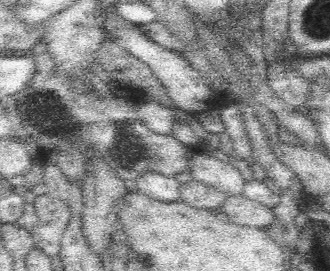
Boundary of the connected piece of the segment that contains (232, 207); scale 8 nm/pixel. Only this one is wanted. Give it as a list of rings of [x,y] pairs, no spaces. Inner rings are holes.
[[[242,194],[227,195],[219,208],[233,223],[248,227],[266,227],[275,219],[273,209],[244,197]]]

